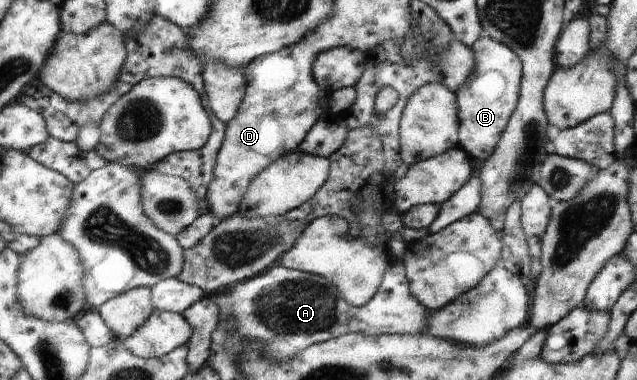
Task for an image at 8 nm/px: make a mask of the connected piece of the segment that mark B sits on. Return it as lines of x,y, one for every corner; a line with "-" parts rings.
481,36
471,48
476,58
475,71
456,94
460,118
458,146
473,158
485,162
496,151
509,120
515,114
523,82
523,62
507,45
490,37

